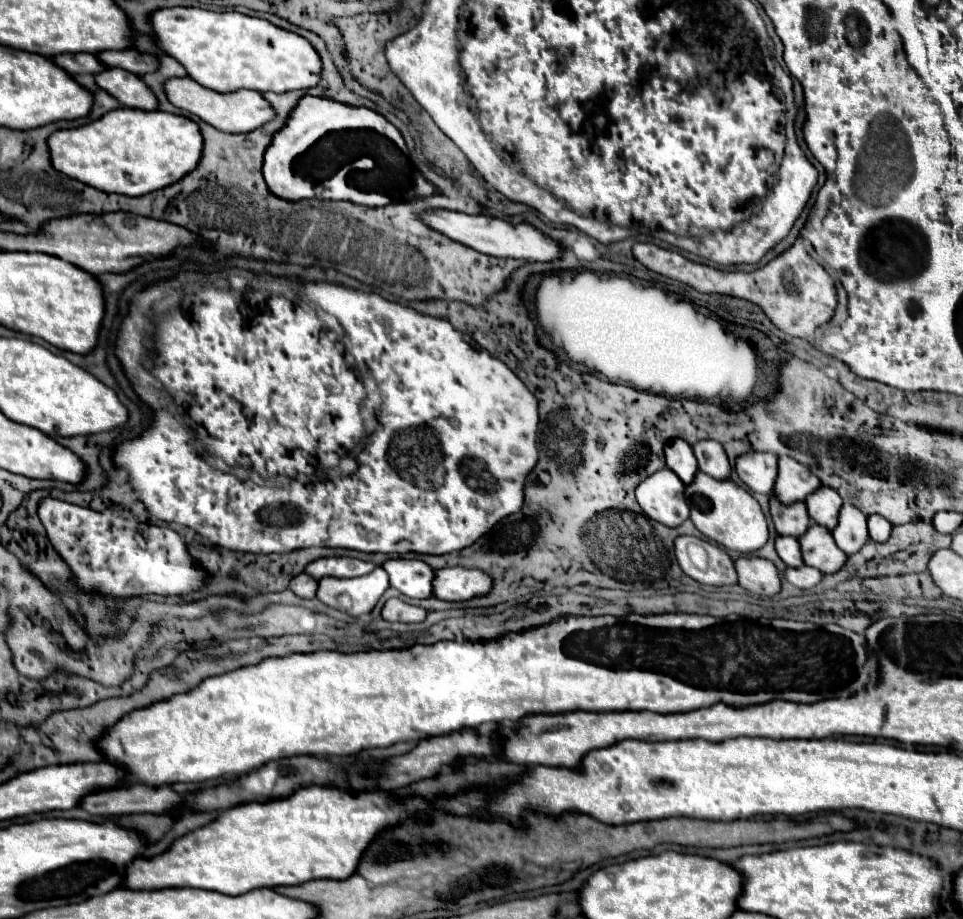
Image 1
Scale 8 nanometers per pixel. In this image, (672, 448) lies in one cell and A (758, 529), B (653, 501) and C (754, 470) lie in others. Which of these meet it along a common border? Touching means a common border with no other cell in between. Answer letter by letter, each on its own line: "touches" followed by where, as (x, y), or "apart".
A: touches (692, 479)
B: touches (676, 474)
C: apart

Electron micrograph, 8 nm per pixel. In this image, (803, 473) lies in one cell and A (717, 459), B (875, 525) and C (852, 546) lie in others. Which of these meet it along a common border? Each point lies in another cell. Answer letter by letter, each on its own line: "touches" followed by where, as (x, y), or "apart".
A: apart
B: apart
C: apart

